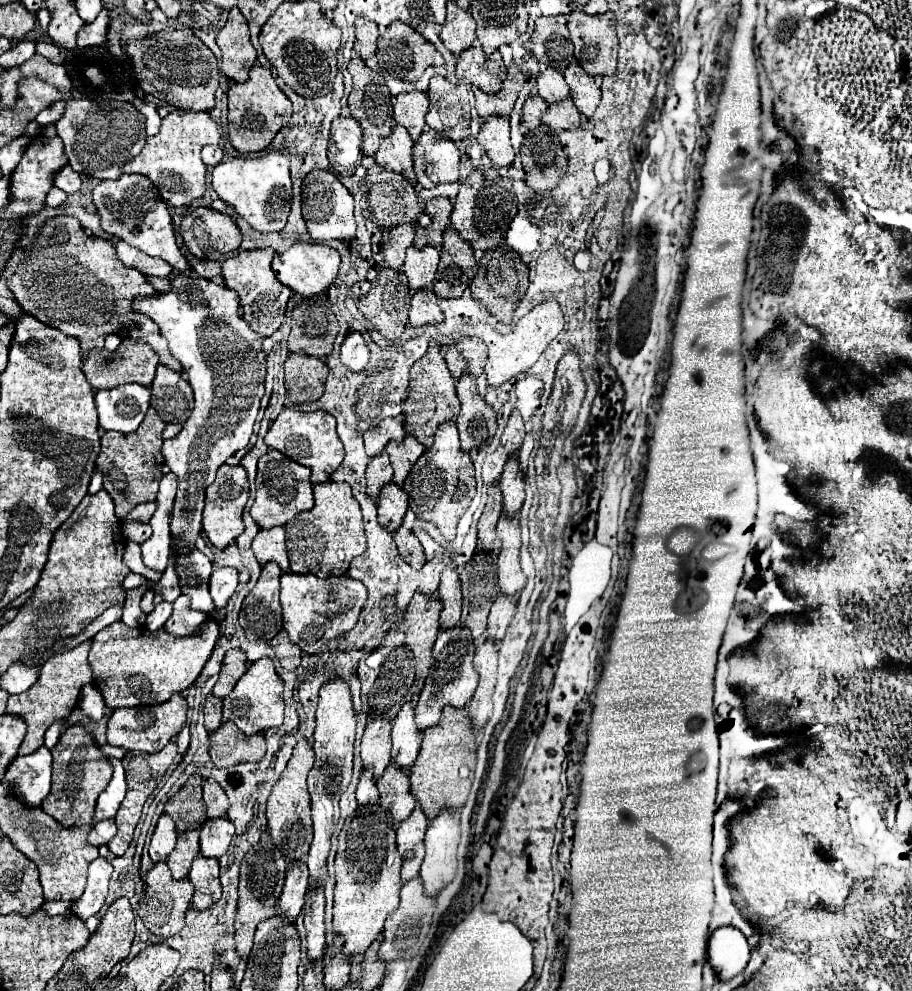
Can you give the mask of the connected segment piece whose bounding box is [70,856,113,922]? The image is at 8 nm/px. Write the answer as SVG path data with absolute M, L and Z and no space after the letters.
M95 858L89 864L89 878L87 878L87 886L83 895L79 900L71 905L71 912L79 918L79 920L87 920L91 916L95 916L105 898L107 898L107 890L109 890L109 880L113 874L113 866L105 860L105 858Z

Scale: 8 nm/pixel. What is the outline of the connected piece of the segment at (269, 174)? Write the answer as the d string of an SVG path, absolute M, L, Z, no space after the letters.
M269 152L259 158L231 158L213 168L213 188L223 202L235 208L235 212L251 224L257 232L279 232L287 224L287 216L291 210L291 178L289 178L289 160L279 152Z

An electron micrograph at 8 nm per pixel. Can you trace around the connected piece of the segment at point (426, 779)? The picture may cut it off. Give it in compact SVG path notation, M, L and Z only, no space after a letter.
M445 708L439 724L425 730L419 756L413 768L409 770L409 782L411 782L411 794L419 802L427 820L439 816L443 808L453 808L453 810L463 808L473 782L473 770L477 760L475 740L477 738L473 734L467 712L457 708Z

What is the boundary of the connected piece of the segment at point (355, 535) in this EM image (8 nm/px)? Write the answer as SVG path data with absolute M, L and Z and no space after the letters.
M345 482L313 484L313 494L315 506L309 512L305 512L305 516L313 520L313 528L317 528L317 532L321 532L321 540L325 540L325 548L321 548L321 560L317 560L317 568L313 568L313 574L319 578L341 576L347 572L349 562L365 550L365 534L359 504L351 494L351 486Z

